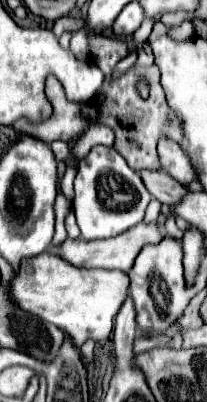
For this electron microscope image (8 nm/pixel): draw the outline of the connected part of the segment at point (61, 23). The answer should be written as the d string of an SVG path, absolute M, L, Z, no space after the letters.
M60 17L54 21L52 25L52 33L56 37L60 37L64 31L78 31L84 27L84 21L82 19L70 19L70 17Z

